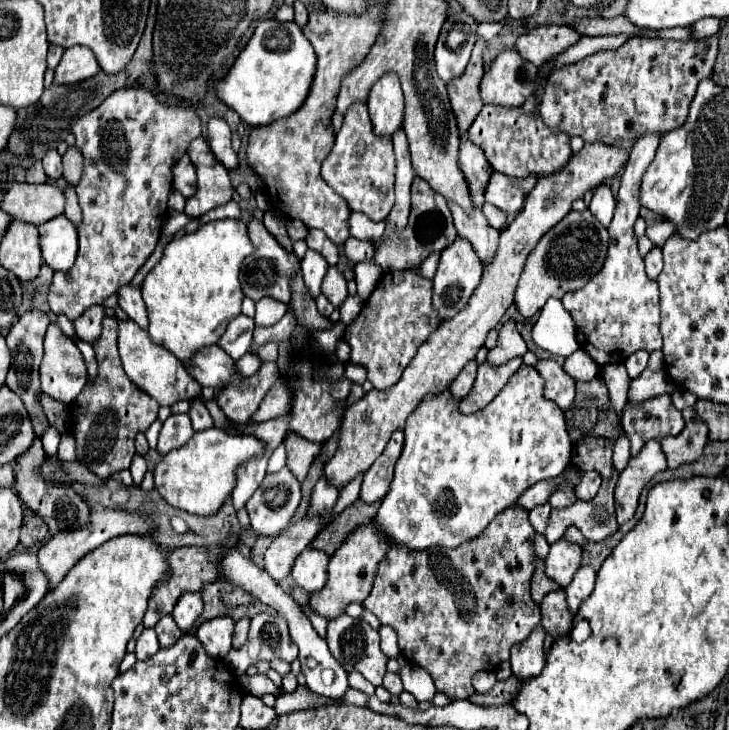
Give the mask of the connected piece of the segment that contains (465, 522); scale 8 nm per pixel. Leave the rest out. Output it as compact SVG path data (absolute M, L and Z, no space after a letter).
M522 365L494 401L472 415L462 415L458 411L458 401L454 401L448 391L442 391L434 397L426 397L414 415L410 415L404 427L404 449L396 461L394 481L376 515L376 523L396 545L406 545L410 549L436 545L458 547L466 539L478 537L494 515L514 507L518 495L526 491L526 487L544 479L556 479L568 467L570 455L572 445L566 433L564 413L556 403L544 399L542 377L534 373L534 367Z

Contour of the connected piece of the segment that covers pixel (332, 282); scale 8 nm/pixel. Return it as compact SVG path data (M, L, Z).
M330 267L328 273L324 275L322 293L324 293L324 295L330 299L330 303L334 303L336 307L346 299L346 295L348 295L346 279L344 279L344 275L342 275L336 267Z

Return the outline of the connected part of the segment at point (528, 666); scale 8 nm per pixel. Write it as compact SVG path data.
M538 625L534 631L518 645L512 647L512 673L522 681L538 675L544 667L544 627Z

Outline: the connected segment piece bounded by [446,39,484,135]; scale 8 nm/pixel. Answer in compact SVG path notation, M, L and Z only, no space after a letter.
M478 39L478 43L474 45L474 51L472 51L472 57L470 57L470 63L468 63L466 71L446 85L460 135L464 135L470 129L470 125L474 123L476 115L480 113L480 109L484 105L480 95L478 95L478 83L484 75L482 51L484 51L484 41Z

